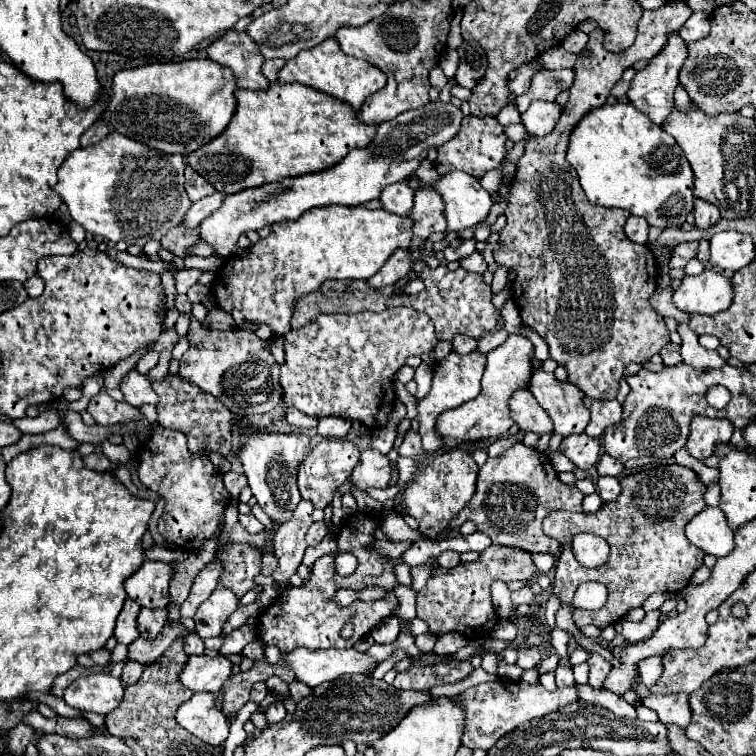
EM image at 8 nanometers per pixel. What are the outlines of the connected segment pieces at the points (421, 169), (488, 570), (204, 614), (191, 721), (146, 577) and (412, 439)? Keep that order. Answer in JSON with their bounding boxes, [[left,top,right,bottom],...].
[[414,160,438,184],[416,544,536,638],[194,586,238,638],[176,694,230,746],[124,562,172,608],[398,430,424,456]]

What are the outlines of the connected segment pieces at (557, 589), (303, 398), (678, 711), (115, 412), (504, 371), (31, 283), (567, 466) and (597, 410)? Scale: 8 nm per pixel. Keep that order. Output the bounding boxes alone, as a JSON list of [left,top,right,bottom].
[[544,464,706,628],[280,308,436,430],[642,694,692,728],[86,390,144,426],[436,334,534,454],[24,276,44,298],[552,452,576,472],[584,398,622,438]]

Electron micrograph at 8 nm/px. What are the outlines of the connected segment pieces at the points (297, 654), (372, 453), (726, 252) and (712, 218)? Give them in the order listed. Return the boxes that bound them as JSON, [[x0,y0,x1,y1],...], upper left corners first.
[[282,648,378,688],[350,450,390,490],[710,232,754,276],[694,198,720,228]]

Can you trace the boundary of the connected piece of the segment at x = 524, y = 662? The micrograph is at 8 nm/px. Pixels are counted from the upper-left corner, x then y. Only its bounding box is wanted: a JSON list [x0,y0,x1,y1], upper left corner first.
[516,648,542,670]

